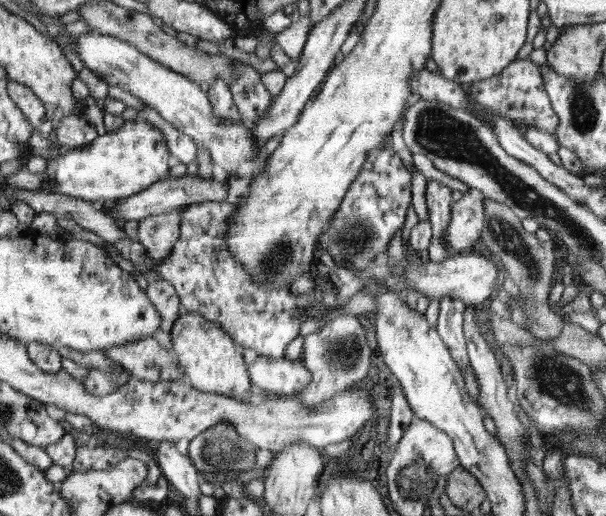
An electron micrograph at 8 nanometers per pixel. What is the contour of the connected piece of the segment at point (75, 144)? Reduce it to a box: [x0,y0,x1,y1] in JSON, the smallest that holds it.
[53,115,98,152]

